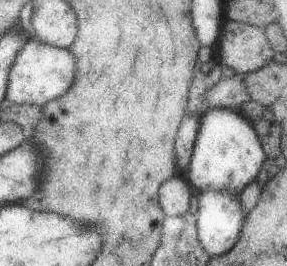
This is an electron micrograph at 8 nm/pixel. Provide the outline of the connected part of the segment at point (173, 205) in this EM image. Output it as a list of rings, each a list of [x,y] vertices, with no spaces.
[[[182,173],[172,176],[159,189],[161,206],[168,216],[181,216],[190,211],[190,199],[192,199],[192,187],[186,179],[182,179]]]

